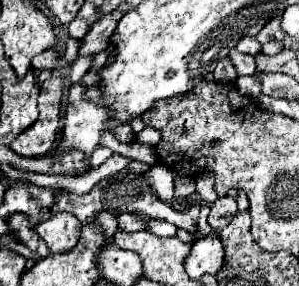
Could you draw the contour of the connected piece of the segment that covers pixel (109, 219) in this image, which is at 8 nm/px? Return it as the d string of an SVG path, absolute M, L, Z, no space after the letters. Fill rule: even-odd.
M103 211L103 213L99 213L99 215L95 217L93 223L99 223L99 225L101 225L103 233L107 235L107 239L113 239L113 233L117 231L117 213L113 213L113 211Z

